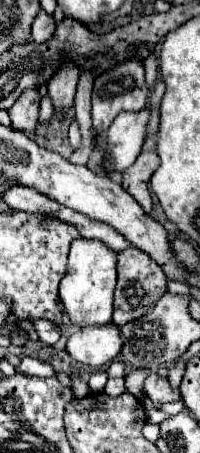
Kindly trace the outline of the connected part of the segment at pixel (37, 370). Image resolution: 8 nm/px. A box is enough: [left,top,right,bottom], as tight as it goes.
[16,356,56,376]

